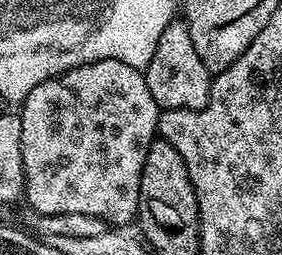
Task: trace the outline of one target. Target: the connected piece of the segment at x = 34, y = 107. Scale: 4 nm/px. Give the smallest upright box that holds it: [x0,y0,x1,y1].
[21,60,159,227]

